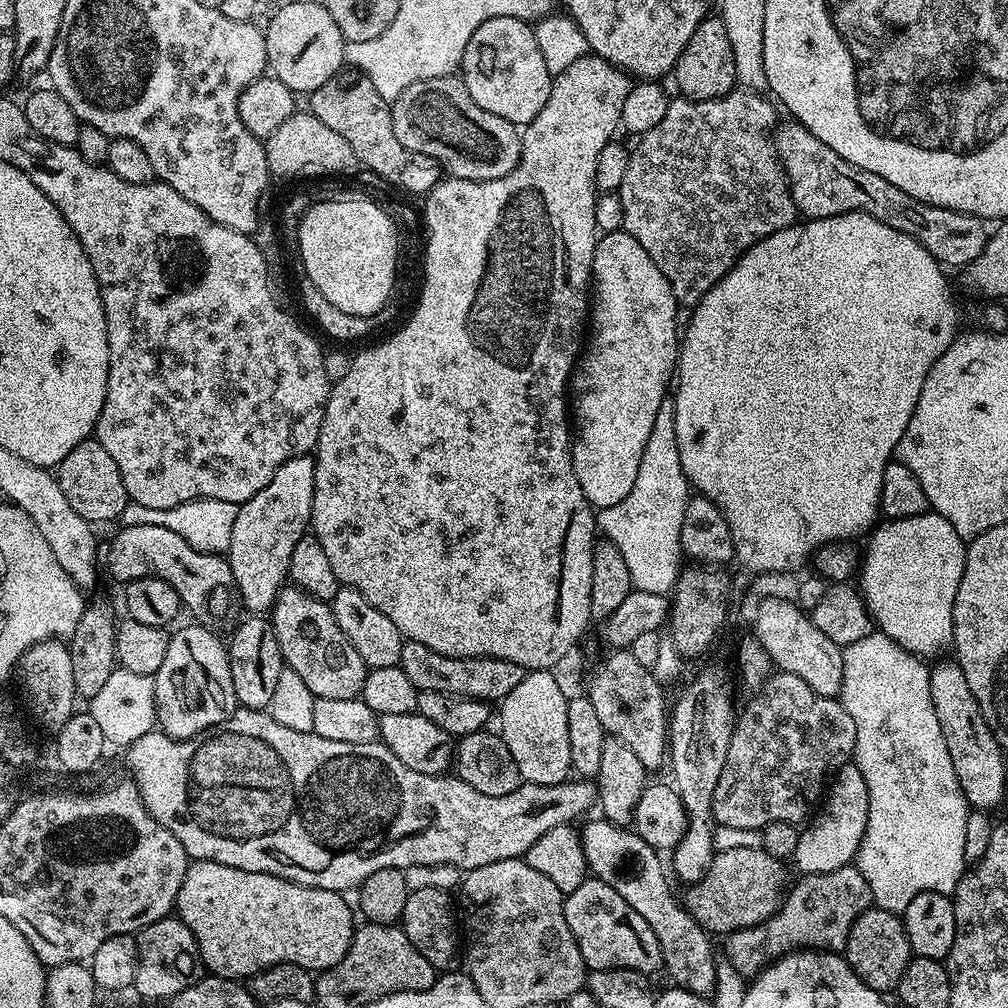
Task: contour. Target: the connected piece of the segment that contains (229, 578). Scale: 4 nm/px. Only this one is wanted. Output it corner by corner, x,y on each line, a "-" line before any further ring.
139,524
121,527
119,531
108,548
108,572
114,579
127,582
147,576
162,578
162,582
170,582
170,586
178,590
181,605
187,611
189,608
196,618
224,616
232,600
234,604
234,574
223,555
194,550
194,546
190,546
182,534
166,530
166,526

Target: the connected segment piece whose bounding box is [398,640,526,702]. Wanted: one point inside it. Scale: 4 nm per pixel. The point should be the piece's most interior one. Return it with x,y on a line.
483,678

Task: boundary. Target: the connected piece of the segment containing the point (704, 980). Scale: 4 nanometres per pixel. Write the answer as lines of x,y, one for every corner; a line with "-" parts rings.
603,818
590,821
585,828
579,829
579,834
589,873
595,879
606,882
606,886
610,886
618,894
622,894
622,898
626,898
626,902
630,902
630,906
634,906
634,910
638,910
638,914
646,918
650,930
654,930
654,938
658,938
660,947
663,971
668,971
668,976
672,979
669,981
677,988
685,988
696,995
711,997
713,995
711,992
716,988
716,960
712,957
712,944
708,941
711,940
709,933
705,932
704,927
688,913
678,896
672,893
672,888
668,885
669,873
664,873
665,861
664,864
660,861
661,853
646,842
642,842
642,838
631,827
612,824

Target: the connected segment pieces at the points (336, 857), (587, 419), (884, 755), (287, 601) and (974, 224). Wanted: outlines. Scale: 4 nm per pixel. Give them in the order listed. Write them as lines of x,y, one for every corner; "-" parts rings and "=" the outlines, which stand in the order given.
237,707
236,711
216,725
215,728
199,735
191,736
189,740
175,740
159,730
150,734
142,734
138,742
129,744
126,749
128,768
136,789
140,792
142,802
151,816
156,819
186,850
186,854
193,861
209,860
218,862
222,866
234,866
238,870
250,870
277,876
307,888
321,888
322,890
352,890
363,880
370,878
374,870
387,868
434,867
450,864
461,870
490,866
490,862
503,860
519,860
546,834
546,830
554,830
554,826
572,824
583,812
588,812
597,803
595,783
588,778
569,778
560,784
529,784
521,783
514,794
482,794
482,790
474,790
466,782
462,782
455,774
441,774
431,776
422,774
418,770
410,770
402,758
395,756
382,742
370,744
351,744
350,742
333,742
330,738
322,738
316,732
290,730
290,726
282,726
274,722
274,718
264,710
=
623,230
605,232
597,239
590,284
594,289
594,295
590,300
590,335
583,345
582,355
577,359
570,377
570,424
574,429
572,465
574,466
574,474
578,478
578,486
582,486
582,494
586,494
586,498
593,509
601,510
618,505
618,502
622,502
630,494
630,490
634,488
635,480
638,478
639,460
642,458
647,438
650,437
650,430
653,429
654,418
657,417
658,408
662,405
664,398
669,395
670,385
674,380
680,340
678,339
678,328
676,332
678,305
670,290
670,282
666,282
662,270
658,270
658,266
654,266
654,258
650,258
650,254
646,254
646,250
642,250
640,243
629,232
=
873,630
866,638
858,638
858,642
845,644
842,648
842,686
838,697
844,705
846,714
854,718
854,730
856,731
856,751
854,763
866,782
868,791
868,817
866,818
866,830
860,843
860,849
856,851
854,867
860,871
862,878
866,878
866,886
870,886
872,903
877,908
903,914
906,906
918,898
923,892
937,892
943,896
952,896
955,893
958,882
966,871
964,847
966,846
966,818
970,811
968,799
962,794
962,786
958,782
958,774
954,774
954,762
950,762
950,750
946,750
946,738
942,738
942,726
938,726
938,714
934,714
934,702
930,698
929,665
921,657
907,652
898,642
894,642
889,636
879,630
=
285,586
280,589
280,593
276,596
276,603
270,609
270,619
285,665
292,668
294,674
302,677
302,682
310,686
310,690
317,698
354,700
359,697
369,669
362,662
362,658
358,658
358,650
354,650
350,642
346,642
346,634
338,630
338,622
334,622
331,603
314,598
295,586
=
796,121
787,123
777,127
774,146
784,175
789,180
796,209
805,219
834,217
848,212
868,213
880,222
910,234
932,257
947,267
965,267
985,249
988,230
985,230
987,227
979,217
922,203
878,174
870,174
846,162

